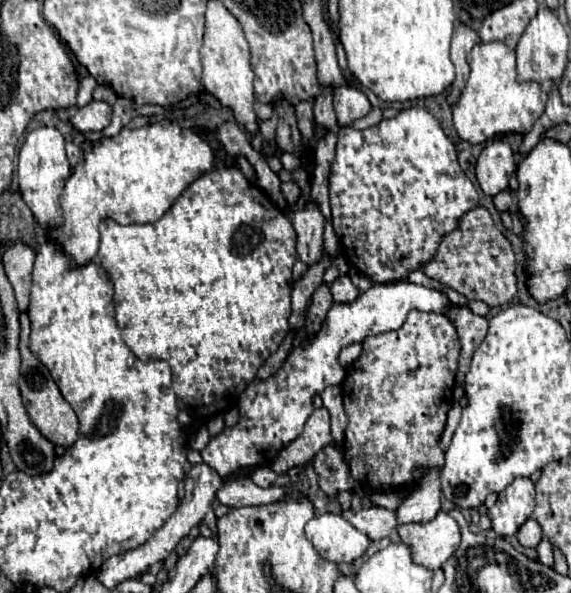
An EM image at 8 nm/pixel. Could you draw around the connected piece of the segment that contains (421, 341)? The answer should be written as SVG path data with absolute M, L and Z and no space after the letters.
M411 311L407 321L397 331L379 333L363 341L361 357L347 367L343 389L343 403L349 417L345 431L345 459L349 463L351 475L369 491L387 487L407 487L415 485L411 471L415 465L441 467L445 461L443 449L439 447L439 437L445 427L447 411L453 399L455 369L461 345L455 325L441 313Z

